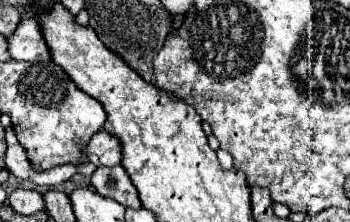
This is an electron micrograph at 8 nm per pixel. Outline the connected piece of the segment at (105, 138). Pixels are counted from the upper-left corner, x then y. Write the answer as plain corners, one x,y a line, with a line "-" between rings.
105,130
93,134
85,148
83,162
93,162
95,166
115,166
121,162
121,140

